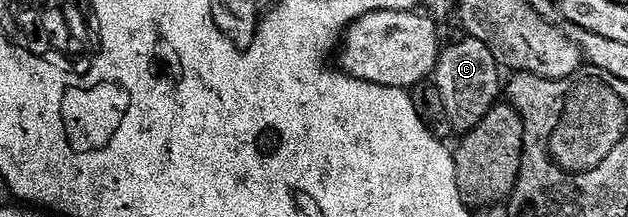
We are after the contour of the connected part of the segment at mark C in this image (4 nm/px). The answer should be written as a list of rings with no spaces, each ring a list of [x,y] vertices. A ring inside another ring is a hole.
[[[473,38],[447,43],[439,57],[438,67],[434,69],[432,84],[438,87],[442,96],[450,96],[450,116],[458,123],[459,133],[473,131],[478,123],[499,103],[504,92],[500,61],[493,50],[483,41]]]

